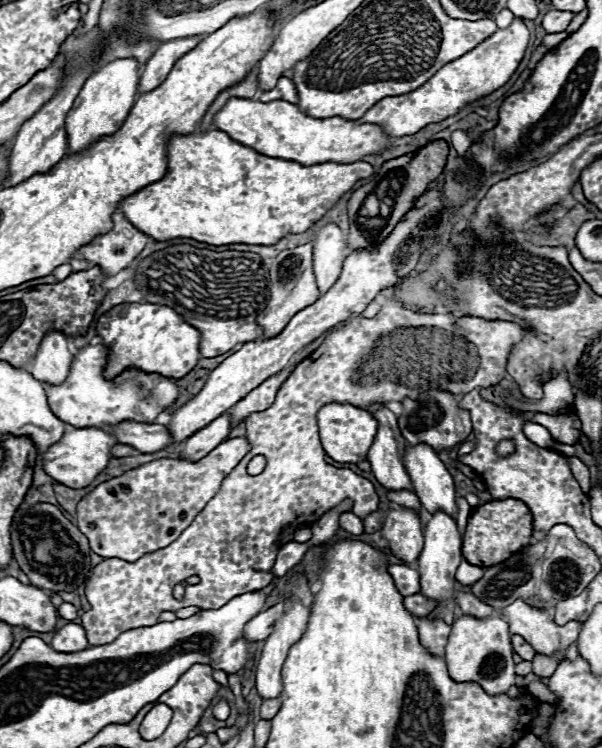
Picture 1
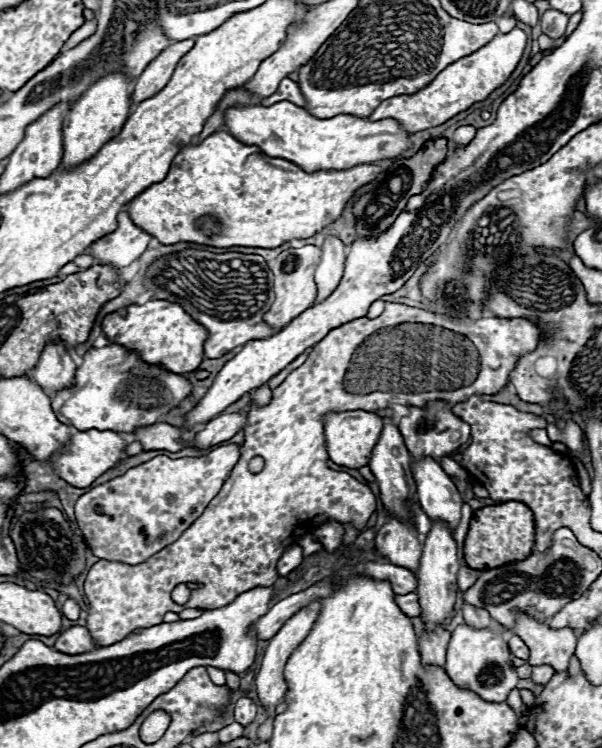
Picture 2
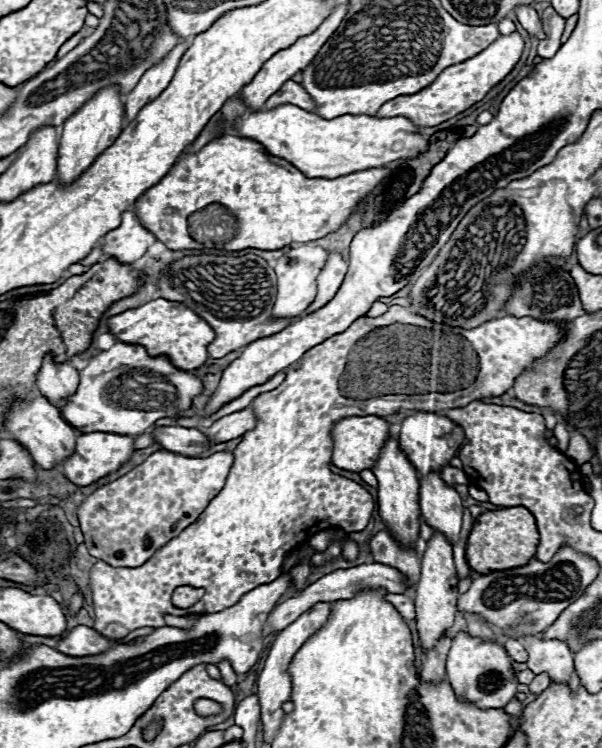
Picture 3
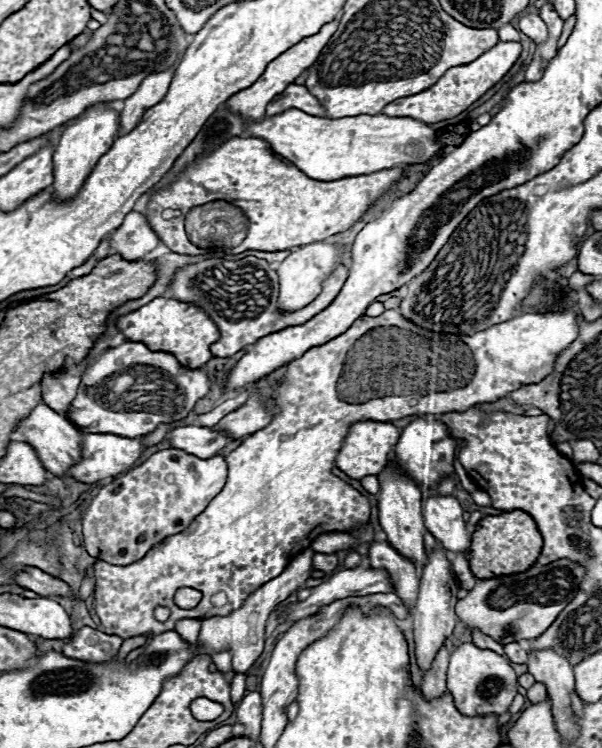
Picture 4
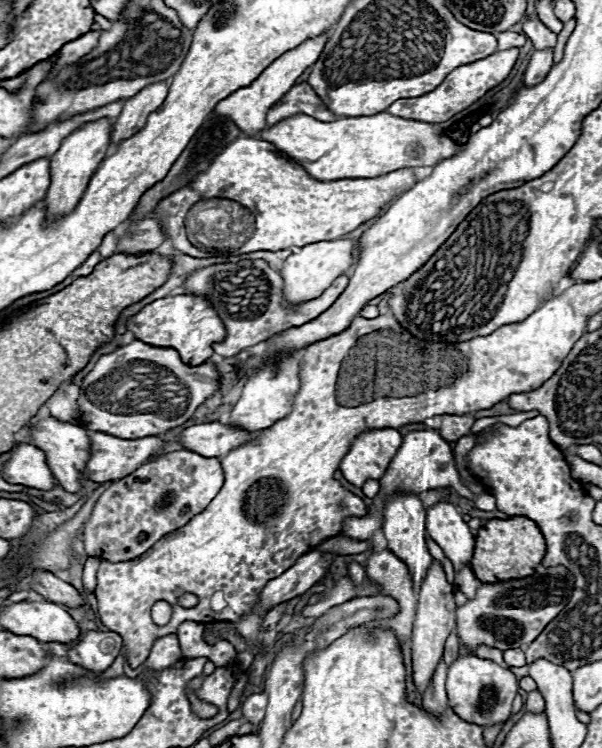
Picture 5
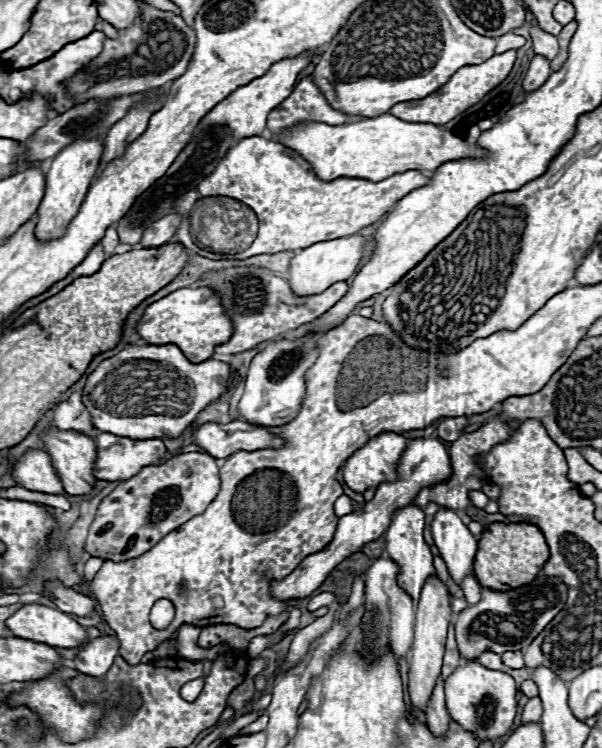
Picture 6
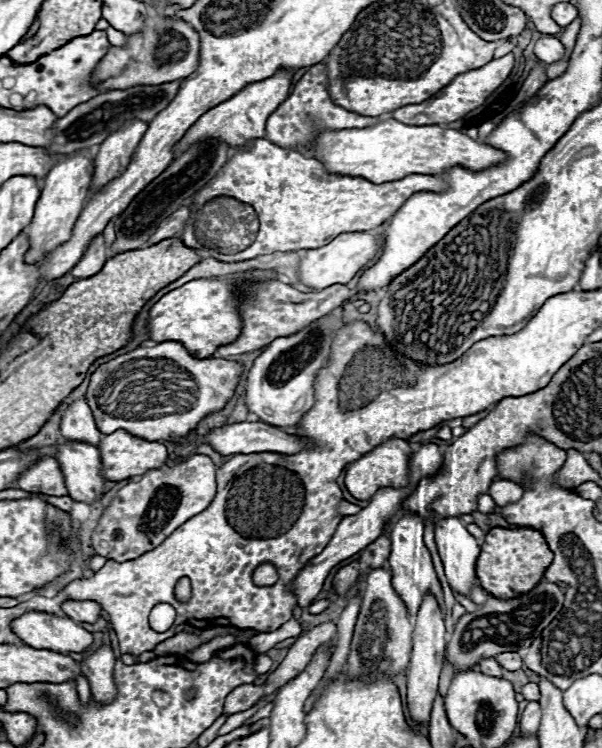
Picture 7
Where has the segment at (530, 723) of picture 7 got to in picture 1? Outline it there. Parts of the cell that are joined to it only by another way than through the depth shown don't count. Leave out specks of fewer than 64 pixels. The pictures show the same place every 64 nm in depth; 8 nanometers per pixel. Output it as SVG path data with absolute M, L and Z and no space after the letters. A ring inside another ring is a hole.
M536 656L534 660L532 660L532 664L534 664L534 674L538 676L538 678L542 678L542 680L546 680L546 678L550 678L552 674L554 674L554 670L556 670L556 662L554 662L554 658L546 658L546 656Z

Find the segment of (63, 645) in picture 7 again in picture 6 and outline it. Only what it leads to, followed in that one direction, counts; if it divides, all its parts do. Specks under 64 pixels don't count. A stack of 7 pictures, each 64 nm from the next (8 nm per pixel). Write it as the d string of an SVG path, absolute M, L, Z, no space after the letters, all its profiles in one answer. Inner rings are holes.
M28 604L6 620L14 636L54 648L78 648L88 642L86 630L70 616L56 608Z

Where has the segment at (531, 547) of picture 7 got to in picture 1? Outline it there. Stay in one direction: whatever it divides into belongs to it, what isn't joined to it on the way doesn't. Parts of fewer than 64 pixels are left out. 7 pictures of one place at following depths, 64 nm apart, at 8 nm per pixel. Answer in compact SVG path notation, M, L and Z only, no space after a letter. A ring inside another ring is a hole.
M514 498L502 502L498 500L488 502L484 506L474 508L474 512L470 514L462 542L462 554L472 566L488 568L524 550L530 544L530 536L532 536L532 514L524 502L518 502Z

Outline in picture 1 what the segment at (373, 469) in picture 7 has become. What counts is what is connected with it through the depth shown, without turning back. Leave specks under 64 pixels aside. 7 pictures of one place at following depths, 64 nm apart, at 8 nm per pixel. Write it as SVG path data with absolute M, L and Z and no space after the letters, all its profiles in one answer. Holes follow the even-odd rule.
M326 404L318 412L318 428L320 428L322 446L330 458L342 464L360 464L362 460L366 460L368 448L374 442L374 436L378 432L378 420L368 410L356 406Z

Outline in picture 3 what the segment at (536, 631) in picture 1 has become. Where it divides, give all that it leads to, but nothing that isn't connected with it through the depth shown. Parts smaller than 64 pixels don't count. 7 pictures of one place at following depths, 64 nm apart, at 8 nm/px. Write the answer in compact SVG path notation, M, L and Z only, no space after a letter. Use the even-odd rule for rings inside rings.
M540 634L524 636L528 644L528 668L534 674L548 674L548 678L556 684L570 684L574 672L574 660L564 642L558 640L542 640Z

